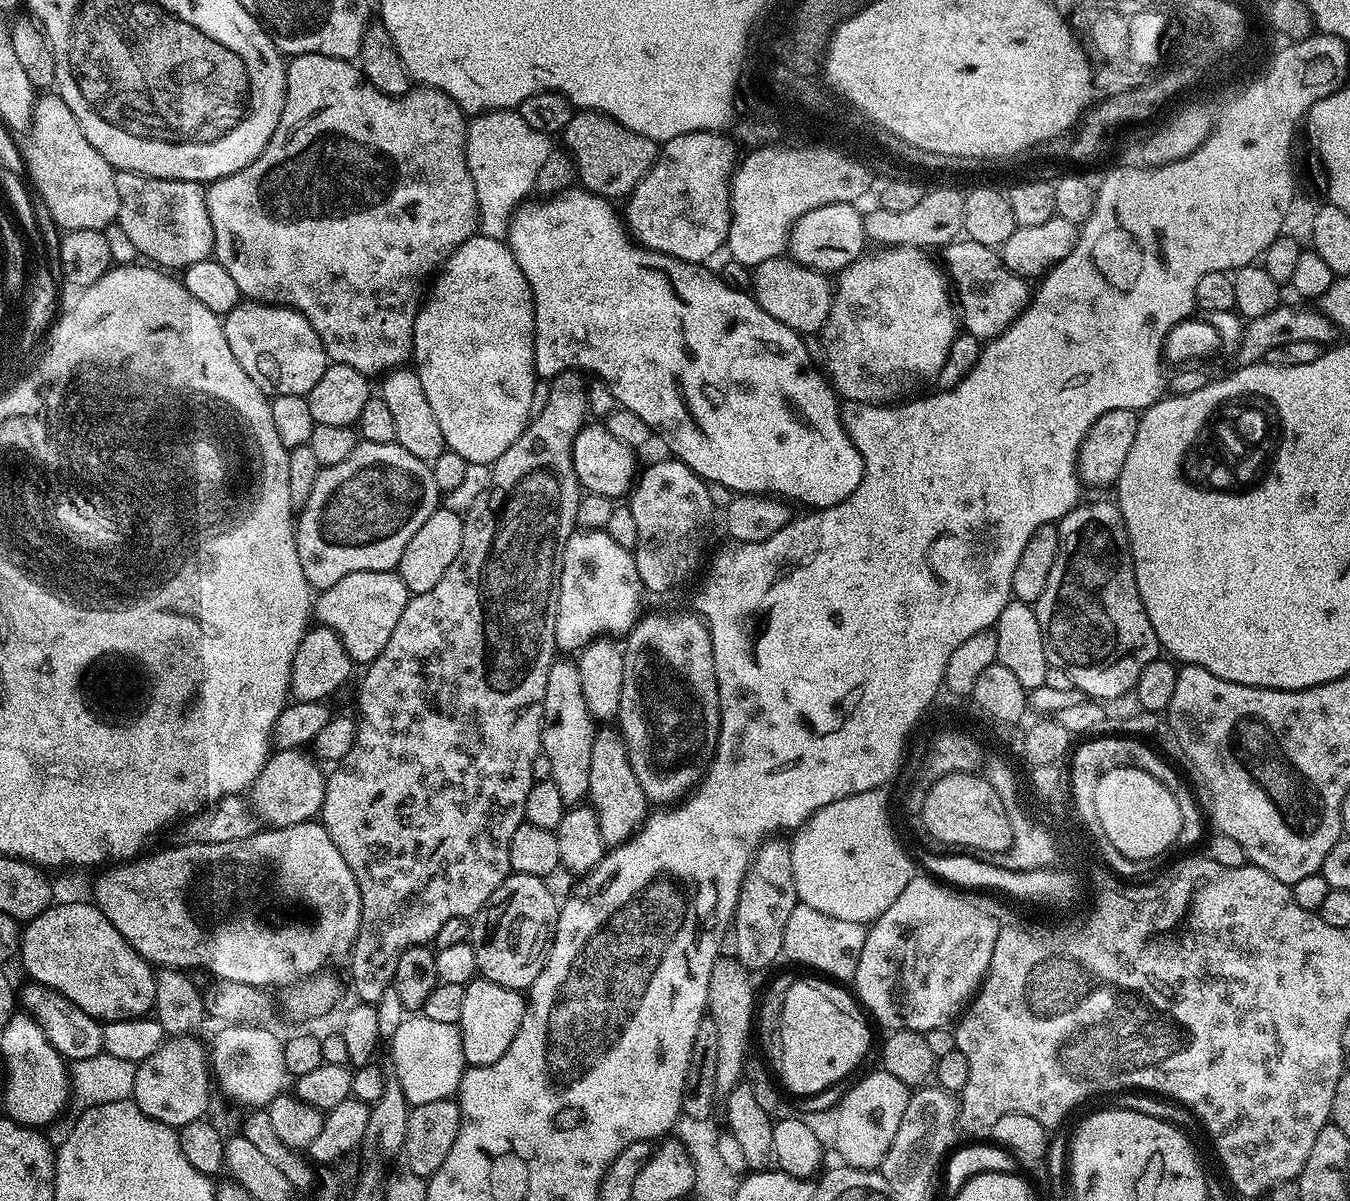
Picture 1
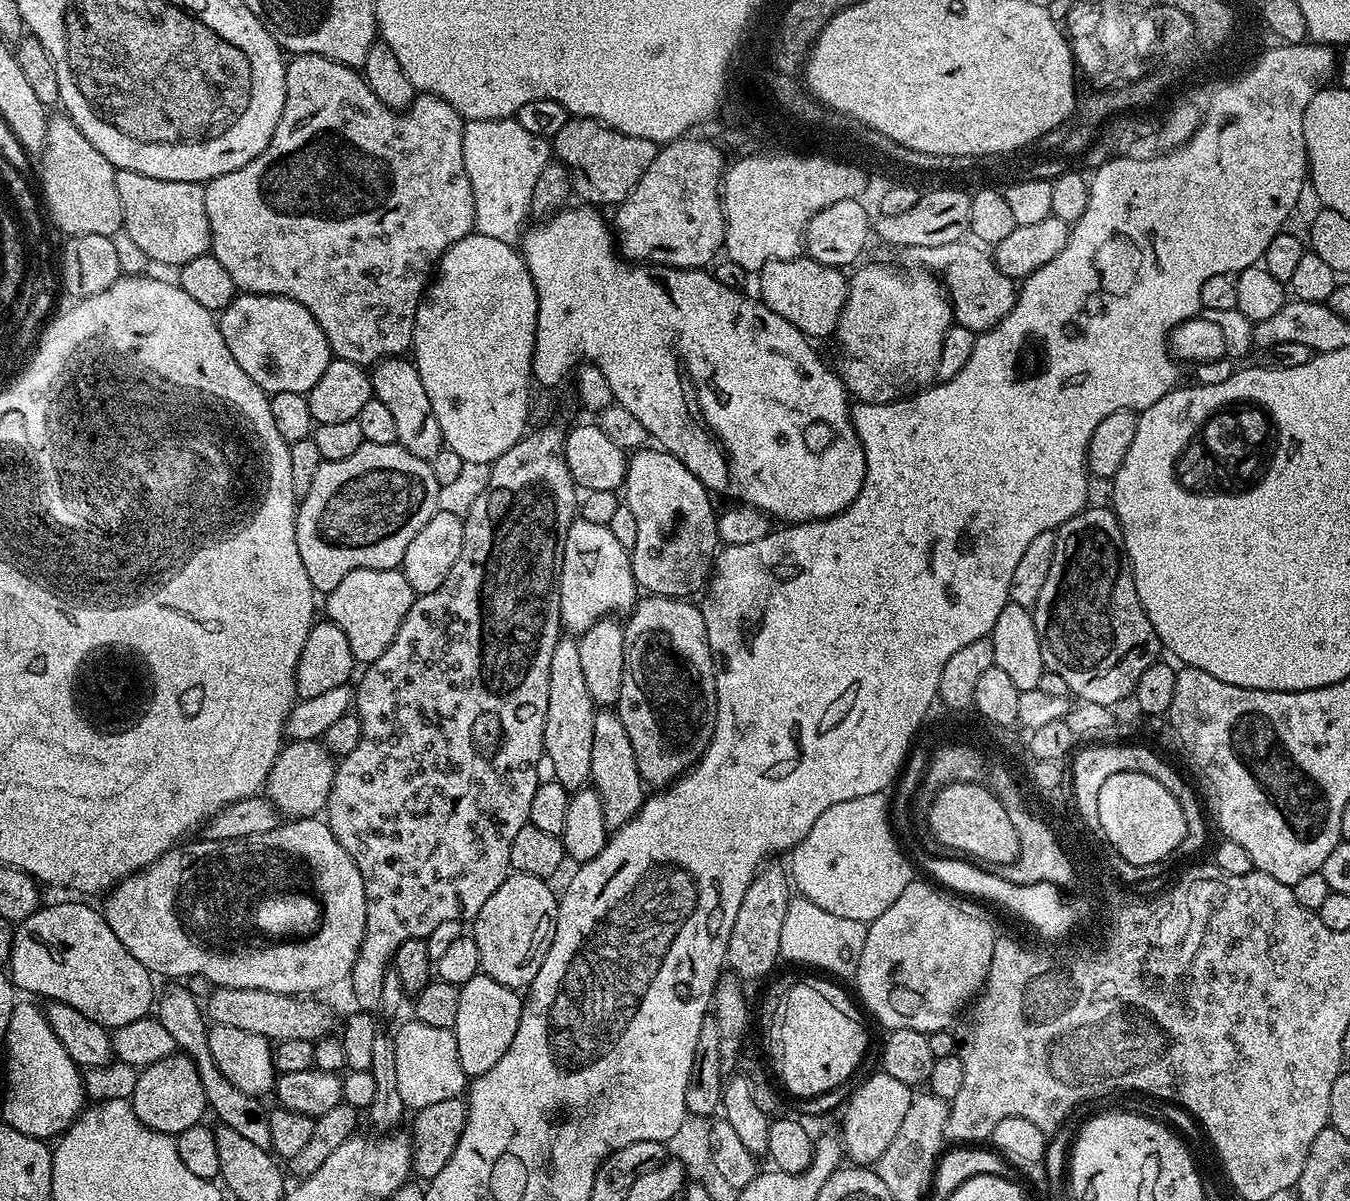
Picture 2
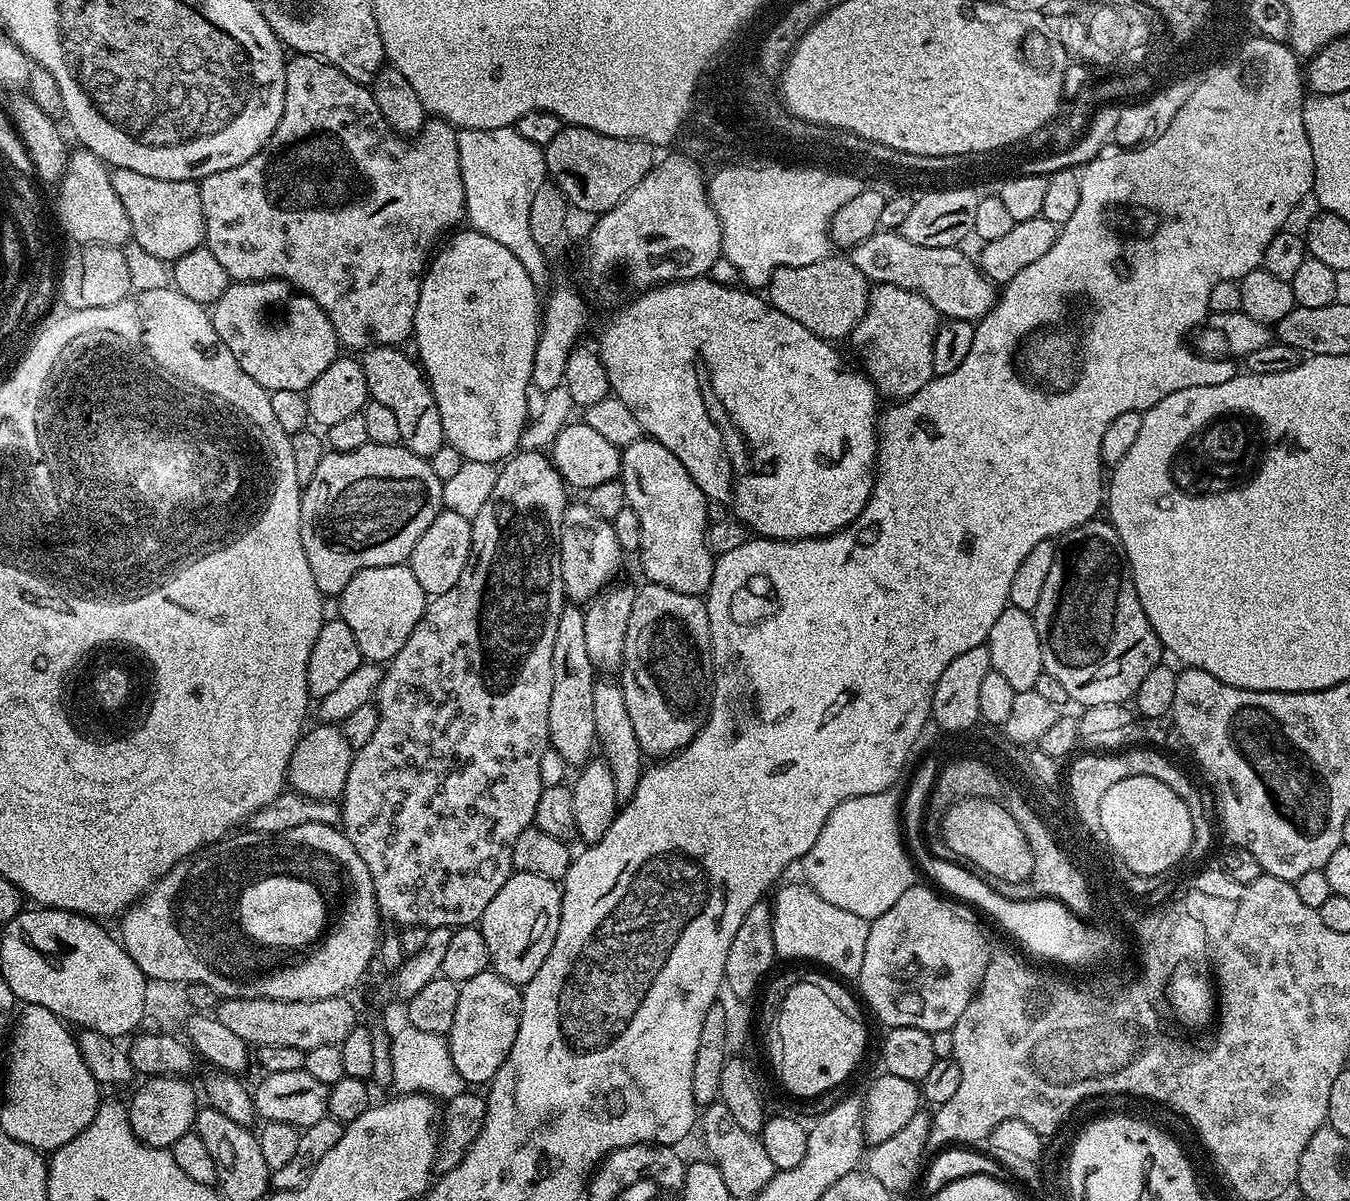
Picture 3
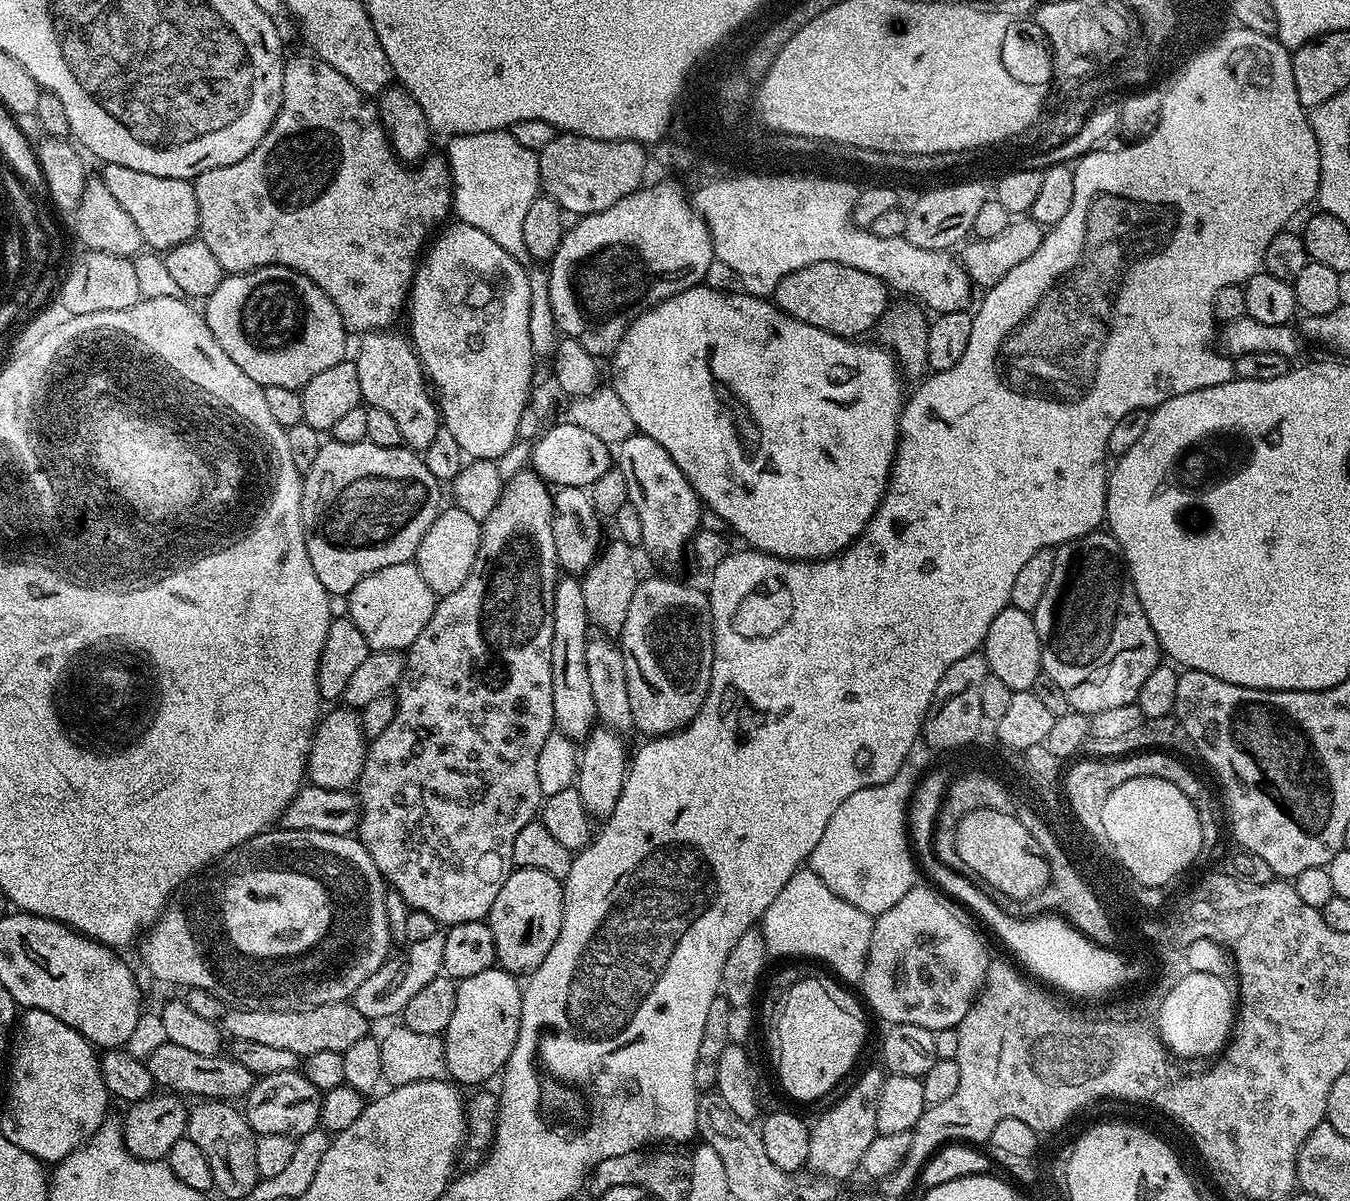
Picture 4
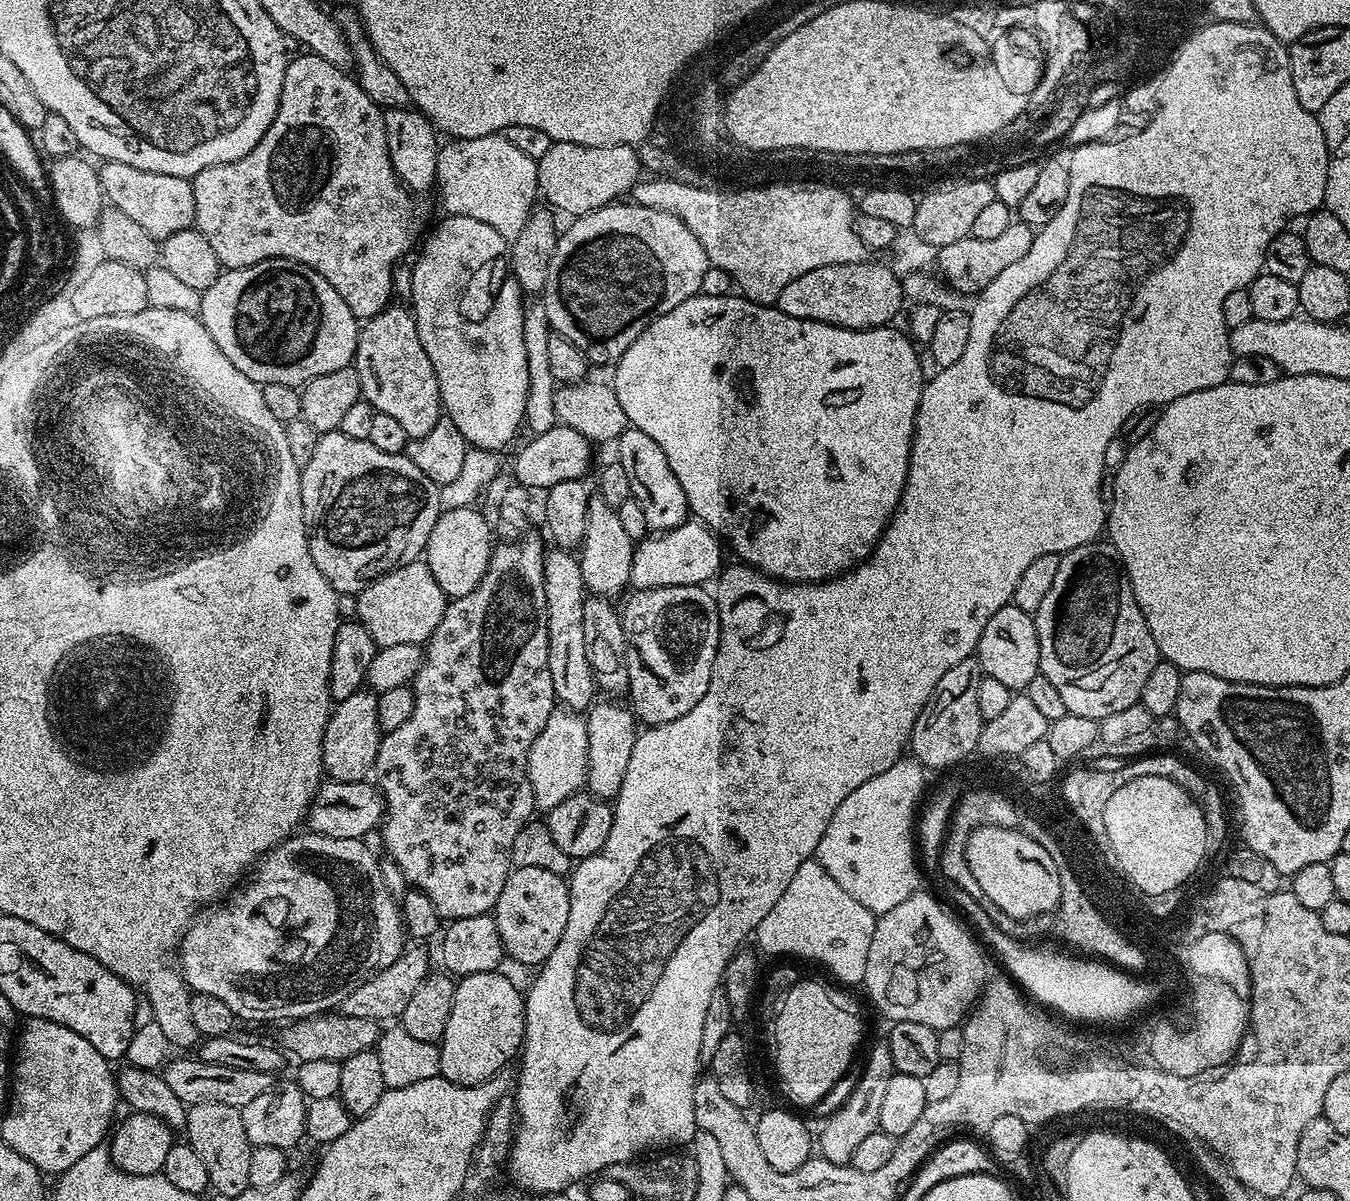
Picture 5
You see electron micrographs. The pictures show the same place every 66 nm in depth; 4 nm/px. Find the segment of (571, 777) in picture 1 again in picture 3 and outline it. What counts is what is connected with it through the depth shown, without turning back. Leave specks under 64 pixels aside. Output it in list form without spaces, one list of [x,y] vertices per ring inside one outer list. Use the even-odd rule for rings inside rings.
[[[566,606],[558,618],[558,634],[554,634],[548,742],[551,751],[557,752],[568,766],[587,764],[593,759],[598,744],[594,730],[594,686],[597,677],[592,676],[592,672],[594,665],[586,654],[583,611],[576,606]]]

